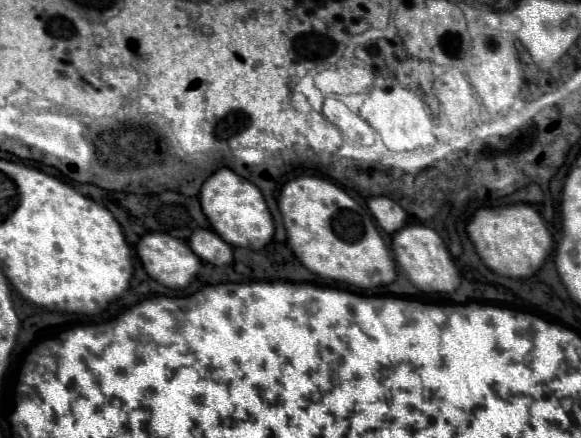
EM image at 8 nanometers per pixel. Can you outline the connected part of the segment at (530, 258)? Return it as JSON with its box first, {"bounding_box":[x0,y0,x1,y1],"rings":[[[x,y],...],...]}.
{"bounding_box":[467,204,553,278],"rings":[[[513,204],[505,208],[481,208],[471,218],[467,232],[485,266],[507,278],[533,276],[543,266],[545,258],[553,248],[553,238],[545,228],[543,218],[529,204]]]}

